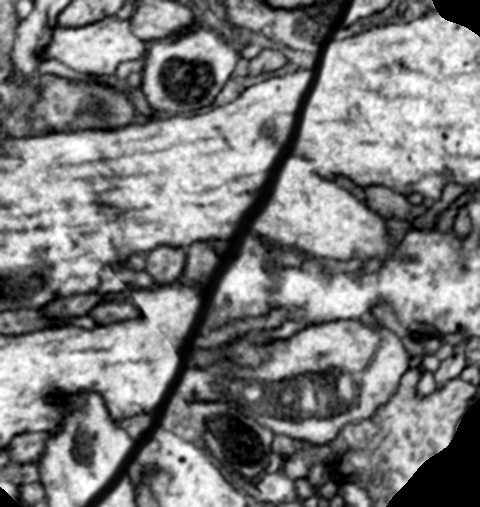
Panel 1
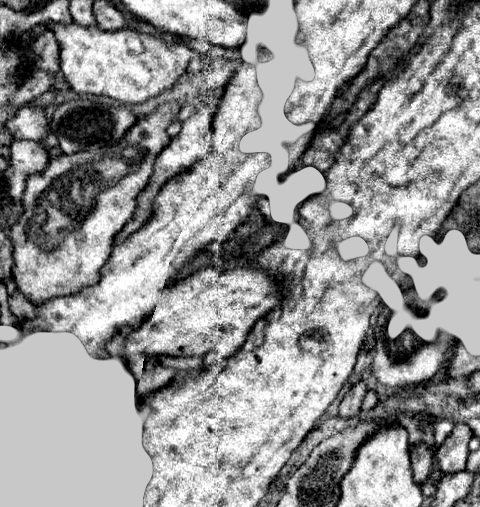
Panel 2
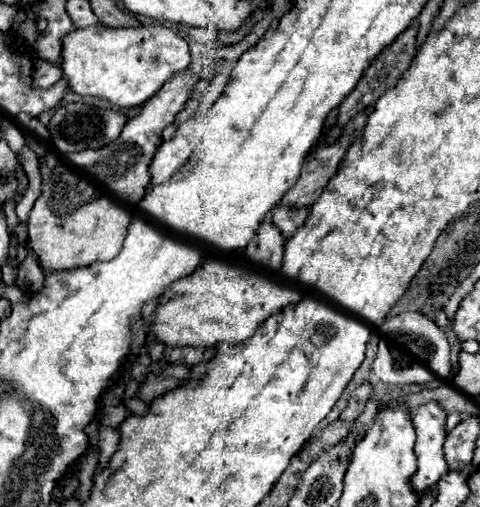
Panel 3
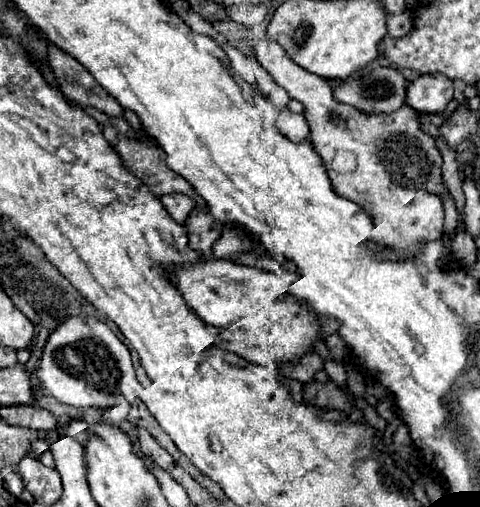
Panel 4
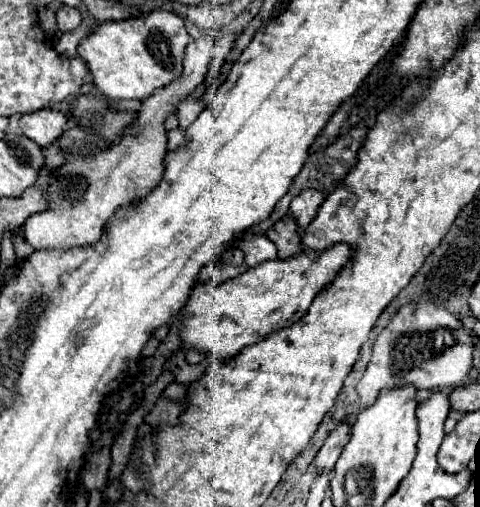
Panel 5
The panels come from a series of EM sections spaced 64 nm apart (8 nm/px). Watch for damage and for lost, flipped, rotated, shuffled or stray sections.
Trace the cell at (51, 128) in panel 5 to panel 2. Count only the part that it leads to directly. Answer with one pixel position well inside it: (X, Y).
(31, 124)

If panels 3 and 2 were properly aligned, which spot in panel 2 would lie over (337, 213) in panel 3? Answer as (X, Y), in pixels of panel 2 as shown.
(353, 183)

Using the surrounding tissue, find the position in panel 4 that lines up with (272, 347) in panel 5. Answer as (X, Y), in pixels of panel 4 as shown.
(211, 357)

